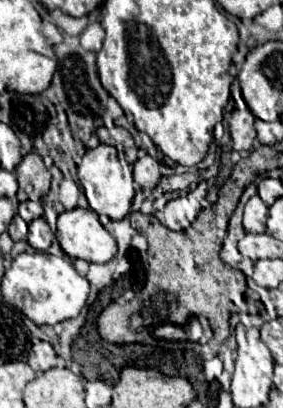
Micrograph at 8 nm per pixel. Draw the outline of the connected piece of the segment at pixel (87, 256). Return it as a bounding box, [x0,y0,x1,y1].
[57,209,117,263]

